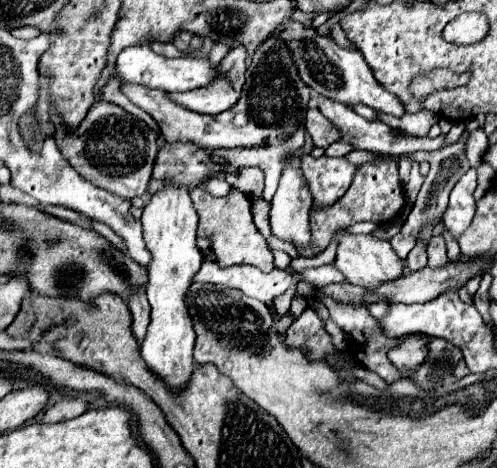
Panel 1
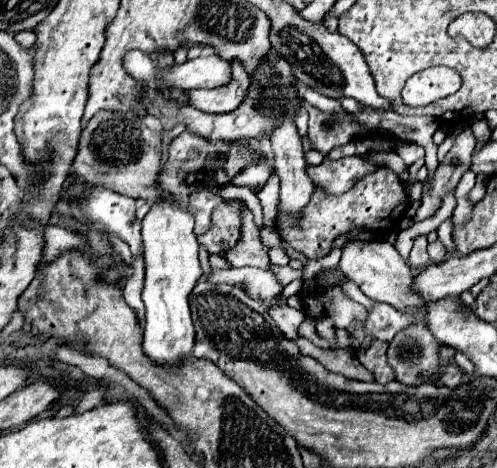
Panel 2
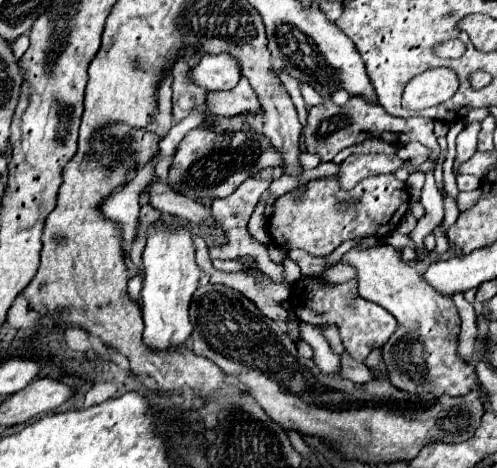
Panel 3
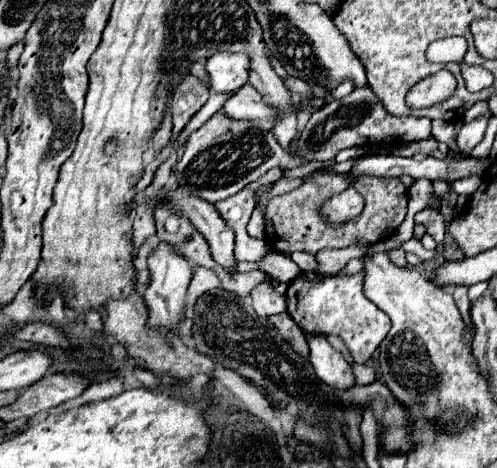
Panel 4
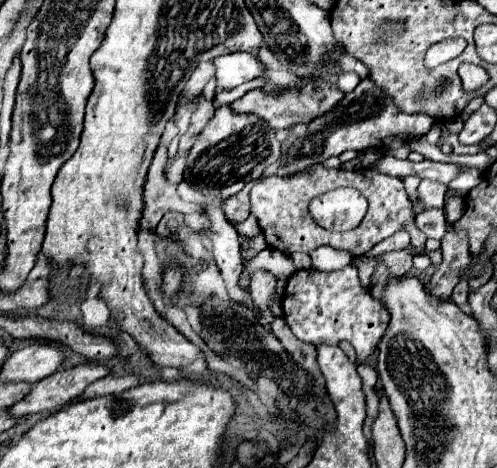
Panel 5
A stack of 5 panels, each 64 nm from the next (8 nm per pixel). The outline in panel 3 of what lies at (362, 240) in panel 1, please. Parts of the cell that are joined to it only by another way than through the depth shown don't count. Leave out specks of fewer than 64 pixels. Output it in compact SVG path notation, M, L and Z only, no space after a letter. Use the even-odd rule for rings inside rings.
M376 244L366 250L352 248L344 254L342 264L356 270L360 296L388 308L400 324L400 328L384 344L384 364L390 374L390 382L396 388L406 390L412 396L432 392L434 398L440 398L442 394L462 396L478 386L472 376L474 368L456 354L460 316L450 296L442 296L430 288L418 270L406 264L400 252L388 244Z

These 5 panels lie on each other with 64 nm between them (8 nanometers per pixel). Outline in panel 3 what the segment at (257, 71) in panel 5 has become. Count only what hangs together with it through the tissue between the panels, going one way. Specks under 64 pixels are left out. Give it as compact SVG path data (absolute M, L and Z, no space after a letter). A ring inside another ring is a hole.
M204 54L186 76L192 84L204 90L230 90L240 78L240 66L228 54Z

